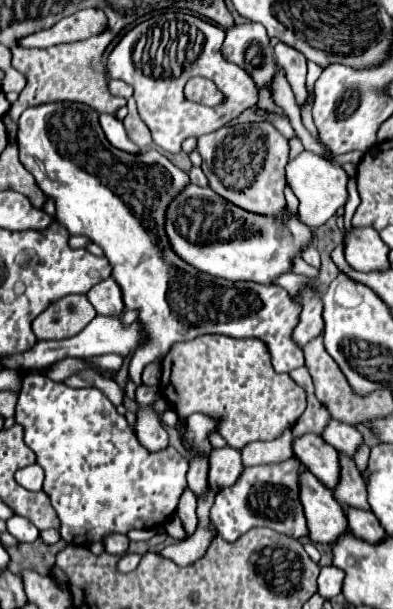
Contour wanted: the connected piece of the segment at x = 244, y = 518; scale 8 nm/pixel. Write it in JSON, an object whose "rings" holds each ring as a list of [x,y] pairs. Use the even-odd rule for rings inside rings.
{"rings":[[[294,458],[274,466],[246,468],[242,480],[238,480],[234,488],[224,488],[216,496],[214,506],[210,510],[210,522],[216,526],[218,534],[228,542],[238,540],[242,534],[256,526],[272,528],[290,538],[306,536],[306,518],[302,512],[302,504],[298,504],[298,476],[304,470],[306,468],[302,468]]]}

